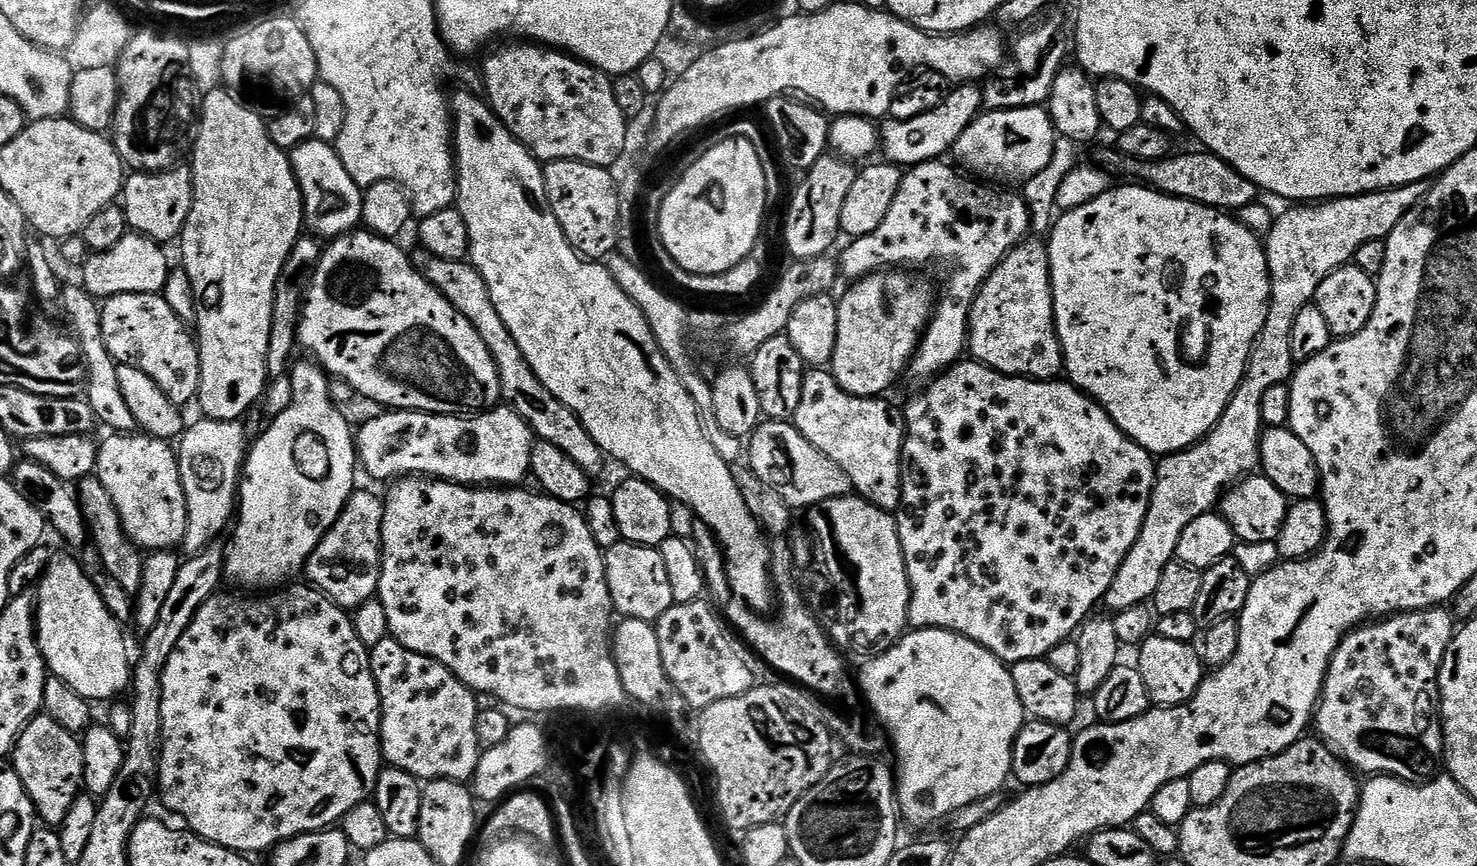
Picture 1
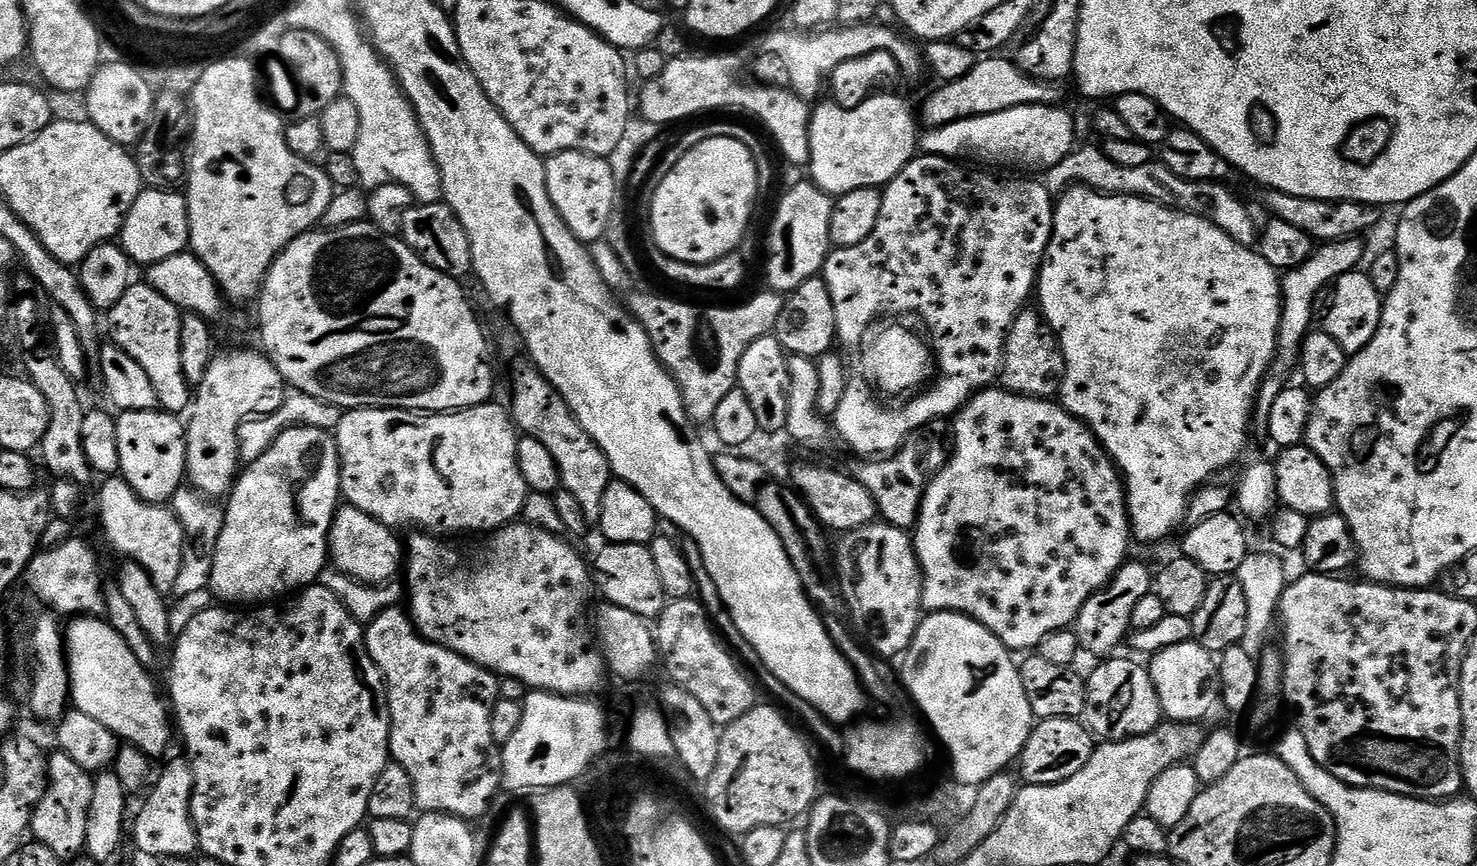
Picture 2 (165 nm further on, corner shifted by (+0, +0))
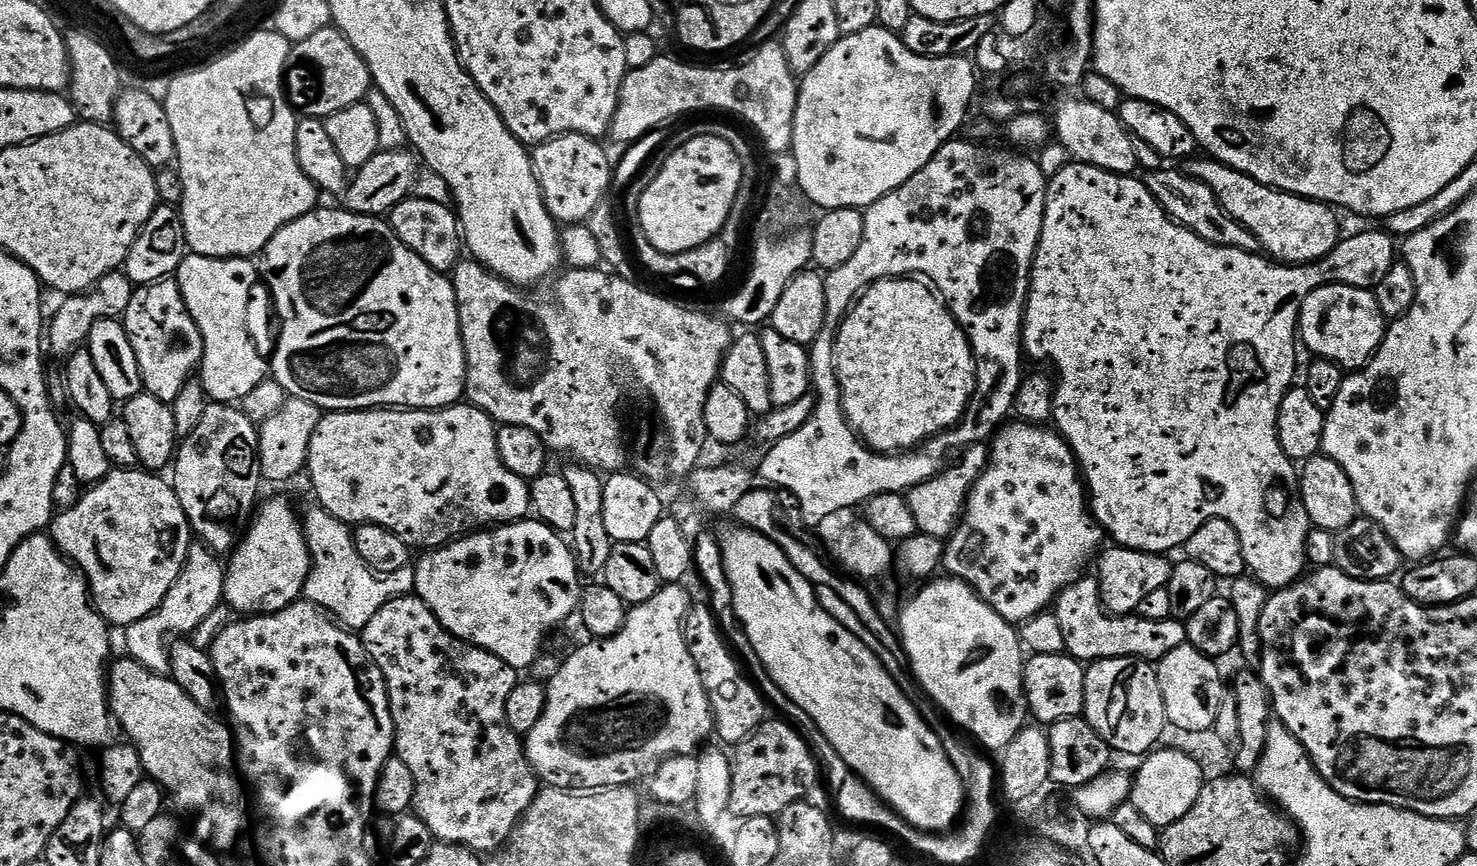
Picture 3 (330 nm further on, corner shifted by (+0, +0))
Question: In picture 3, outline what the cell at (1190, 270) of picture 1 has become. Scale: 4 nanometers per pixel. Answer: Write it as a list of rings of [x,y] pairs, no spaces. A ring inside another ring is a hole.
[[[1069,162],[1069,163],[1068,163],[1068,164],[1067,164],[1067,165],[1065,165],[1065,167],[1064,167],[1064,168],[1062,168],[1062,169],[1060,169],[1060,170],[1058,170],[1058,172],[1057,172],[1057,173],[1056,173],[1056,174],[1054,174],[1054,175],[1053,175],[1053,176],[1052,176],[1052,178],[1051,178],[1051,179],[1049,179],[1049,180],[1048,180],[1048,181],[1047,181],[1047,186],[1048,186],[1048,193],[1047,193],[1047,194],[1045,194],[1045,196],[1044,196],[1044,221],[1043,221],[1043,222],[1042,222],[1042,234],[1041,234],[1041,235],[1040,235],[1040,241],[1039,241],[1039,242],[1038,242],[1038,246],[1037,246],[1037,247],[1036,247],[1036,256],[1035,256],[1035,257],[1034,257],[1034,259],[1032,259],[1032,274],[1031,274],[1031,277],[1030,277],[1030,279],[1029,279],[1029,281],[1028,281],[1028,300],[1027,300],[1027,301],[1026,301],[1026,302],[1025,302],[1025,304],[1024,304],[1024,326],[1023,326],[1023,329],[1022,329],[1022,348],[1023,348],[1023,351],[1024,351],[1024,352],[1025,352],[1025,353],[1027,353],[1027,355],[1028,355],[1028,352],[1029,352],[1029,354],[1030,354],[1030,355],[1032,355],[1032,356],[1033,356],[1033,358],[1034,358],[1034,359],[1036,359],[1036,360],[1049,360],[1049,362],[1050,362],[1050,363],[1052,363],[1052,364],[1053,364],[1053,366],[1054,366],[1054,367],[1056,367],[1056,372],[1057,372],[1057,374],[1058,374],[1058,375],[1060,375],[1060,381],[1059,381],[1059,380],[1058,380],[1058,379],[1057,379],[1057,380],[1056,380],[1056,381],[1055,381],[1055,384],[1054,384],[1054,395],[1053,395],[1053,397],[1052,397],[1052,415],[1053,415],[1053,417],[1054,417],[1054,424],[1055,424],[1055,427],[1056,427],[1056,428],[1057,428],[1057,429],[1058,429],[1058,431],[1059,431],[1059,433],[1060,433],[1060,435],[1061,435],[1061,436],[1063,436],[1063,437],[1064,437],[1064,439],[1065,439],[1065,440],[1067,440],[1067,441],[1068,441],[1068,445],[1069,445],[1069,446],[1070,446],[1070,447],[1071,447],[1071,448],[1072,448],[1072,453],[1073,453],[1073,454],[1075,454],[1075,455],[1076,455],[1076,463],[1077,463],[1077,465],[1078,465],[1078,467],[1079,467],[1079,469],[1080,469],[1080,474],[1081,474],[1081,477],[1082,477],[1082,479],[1083,479],[1083,481],[1084,481],[1084,486],[1085,486],[1085,489],[1086,489],[1086,495],[1087,495],[1087,497],[1088,497],[1088,499],[1089,499],[1089,501],[1090,501],[1090,511],[1091,511],[1091,513],[1092,513],[1092,515],[1093,515],[1093,516],[1095,516],[1095,517],[1096,517],[1096,522],[1097,522],[1097,524],[1099,524],[1099,525],[1100,525],[1100,527],[1101,527],[1101,529],[1103,529],[1103,531],[1104,531],[1104,532],[1105,532],[1105,533],[1107,533],[1107,535],[1108,535],[1108,532],[1109,532],[1109,534],[1110,534],[1110,535],[1112,535],[1112,536],[1113,536],[1113,538],[1114,538],[1114,539],[1116,539],[1116,540],[1113,540],[1113,541],[1115,541],[1115,543],[1116,543],[1116,544],[1117,544],[1117,545],[1119,545],[1119,547],[1121,547],[1121,548],[1133,548],[1133,549],[1134,549],[1134,550],[1138,550],[1138,551],[1139,551],[1139,552],[1155,552],[1155,553],[1157,553],[1157,554],[1172,554],[1172,551],[1174,551],[1174,550],[1175,550],[1175,548],[1177,548],[1177,550],[1180,550],[1180,549],[1183,549],[1183,547],[1184,547],[1184,543],[1185,543],[1185,542],[1186,542],[1186,541],[1188,541],[1188,539],[1189,539],[1189,538],[1190,538],[1190,534],[1194,534],[1194,530],[1198,530],[1198,529],[1199,529],[1199,528],[1200,528],[1200,527],[1202,527],[1202,525],[1204,525],[1204,523],[1205,523],[1205,522],[1207,522],[1207,521],[1208,521],[1208,520],[1225,520],[1225,521],[1226,521],[1226,522],[1230,522],[1230,526],[1234,526],[1234,530],[1238,530],[1238,538],[1239,538],[1239,539],[1240,539],[1240,541],[1241,541],[1241,542],[1242,542],[1242,554],[1243,554],[1243,555],[1244,555],[1244,567],[1245,567],[1245,569],[1247,569],[1247,571],[1248,571],[1248,572],[1249,572],[1249,573],[1250,573],[1250,576],[1251,576],[1251,579],[1253,579],[1253,580],[1256,580],[1256,581],[1258,581],[1258,582],[1259,582],[1259,584],[1262,584],[1262,585],[1264,585],[1264,587],[1265,587],[1265,589],[1268,589],[1268,590],[1279,590],[1279,589],[1281,589],[1281,588],[1286,588],[1286,587],[1288,587],[1288,585],[1290,585],[1290,584],[1292,584],[1292,583],[1294,583],[1294,582],[1295,582],[1295,581],[1296,581],[1296,580],[1299,580],[1299,579],[1300,579],[1300,577],[1301,577],[1301,576],[1303,576],[1303,575],[1305,575],[1305,572],[1306,572],[1306,565],[1307,565],[1307,564],[1308,564],[1308,533],[1309,533],[1309,532],[1311,532],[1311,531],[1312,531],[1312,529],[1313,529],[1313,527],[1312,527],[1312,520],[1311,520],[1311,518],[1309,518],[1309,517],[1308,517],[1308,515],[1307,515],[1307,514],[1306,514],[1306,506],[1305,506],[1305,505],[1304,505],[1304,503],[1303,503],[1303,502],[1302,502],[1302,498],[1301,498],[1301,497],[1300,497],[1300,478],[1299,478],[1299,475],[1298,475],[1298,468],[1297,468],[1297,465],[1296,465],[1296,464],[1295,464],[1295,463],[1294,463],[1294,461],[1292,461],[1292,460],[1291,460],[1291,458],[1290,458],[1290,457],[1289,457],[1289,456],[1287,456],[1287,454],[1286,454],[1286,453],[1284,453],[1284,451],[1283,451],[1283,450],[1282,450],[1282,446],[1281,446],[1281,445],[1280,445],[1280,439],[1279,439],[1279,438],[1278,438],[1278,430],[1277,430],[1277,429],[1276,429],[1276,427],[1277,427],[1277,426],[1278,426],[1278,410],[1279,410],[1279,409],[1280,409],[1280,407],[1281,407],[1281,406],[1282,406],[1282,398],[1283,398],[1283,397],[1284,397],[1284,395],[1285,395],[1285,394],[1286,394],[1286,393],[1287,393],[1287,392],[1288,392],[1288,390],[1289,390],[1289,388],[1291,388],[1291,387],[1293,387],[1293,384],[1294,384],[1294,381],[1295,381],[1295,380],[1292,380],[1292,379],[1294,379],[1294,378],[1295,378],[1295,376],[1296,376],[1296,379],[1297,379],[1297,376],[1298,376],[1298,368],[1297,368],[1297,372],[1296,372],[1296,344],[1297,344],[1297,348],[1298,348],[1298,325],[1299,325],[1299,322],[1300,322],[1300,311],[1301,311],[1301,310],[1302,310],[1302,302],[1303,302],[1303,301],[1304,301],[1304,300],[1305,300],[1305,298],[1307,298],[1307,296],[1308,296],[1308,295],[1309,295],[1309,294],[1311,294],[1311,292],[1313,292],[1313,291],[1314,291],[1314,290],[1318,290],[1318,289],[1319,289],[1319,288],[1321,288],[1321,287],[1322,287],[1322,285],[1324,285],[1324,284],[1345,284],[1345,285],[1346,285],[1346,286],[1354,286],[1354,287],[1355,287],[1355,288],[1367,288],[1367,289],[1369,289],[1369,290],[1374,290],[1374,289],[1376,289],[1376,287],[1377,287],[1377,286],[1378,286],[1378,282],[1382,282],[1382,278],[1386,278],[1386,273],[1388,273],[1388,272],[1389,272],[1389,270],[1391,270],[1391,269],[1392,269],[1392,265],[1393,265],[1393,264],[1395,264],[1395,263],[1397,263],[1397,260],[1398,260],[1398,244],[1397,244],[1397,241],[1396,241],[1396,240],[1395,240],[1395,239],[1393,239],[1393,237],[1391,237],[1391,236],[1389,236],[1389,235],[1388,235],[1388,233],[1387,233],[1387,231],[1384,231],[1384,230],[1380,230],[1380,232],[1360,232],[1360,233],[1358,233],[1358,234],[1357,234],[1357,236],[1348,236],[1348,235],[1345,235],[1345,236],[1344,236],[1344,237],[1343,237],[1343,238],[1341,238],[1341,239],[1340,239],[1340,240],[1339,240],[1339,242],[1338,242],[1338,243],[1337,243],[1337,244],[1336,244],[1336,245],[1335,245],[1335,246],[1334,246],[1334,250],[1330,250],[1330,254],[1329,254],[1329,255],[1328,255],[1328,256],[1327,256],[1327,257],[1326,257],[1326,258],[1322,258],[1322,259],[1321,259],[1321,260],[1318,260],[1318,261],[1316,261],[1316,263],[1315,263],[1315,264],[1297,264],[1297,265],[1295,265],[1295,266],[1285,266],[1285,265],[1283,265],[1283,264],[1281,264],[1281,263],[1279,263],[1279,262],[1273,262],[1273,261],[1272,261],[1272,260],[1271,260],[1271,259],[1268,259],[1268,258],[1265,258],[1265,257],[1264,257],[1264,256],[1263,256],[1263,255],[1260,255],[1260,254],[1257,254],[1257,253],[1256,253],[1256,252],[1244,252],[1244,251],[1242,251],[1242,250],[1241,250],[1241,249],[1234,249],[1234,248],[1227,248],[1227,247],[1226,247],[1226,246],[1224,246],[1224,245],[1214,245],[1214,244],[1211,244],[1211,243],[1210,243],[1210,242],[1208,242],[1208,241],[1204,241],[1204,240],[1203,240],[1203,238],[1202,238],[1202,237],[1200,237],[1200,236],[1199,236],[1199,235],[1198,235],[1198,234],[1196,234],[1196,233],[1194,233],[1194,232],[1192,232],[1192,231],[1191,231],[1191,230],[1190,230],[1190,229],[1188,229],[1188,228],[1184,228],[1184,227],[1183,227],[1183,225],[1181,225],[1181,224],[1177,224],[1177,223],[1176,223],[1176,221],[1174,221],[1174,220],[1173,220],[1173,219],[1172,219],[1172,218],[1171,218],[1171,216],[1169,216],[1169,215],[1168,215],[1168,213],[1167,213],[1167,212],[1165,212],[1165,211],[1164,211],[1164,208],[1163,208],[1163,207],[1162,207],[1162,205],[1160,205],[1160,204],[1159,204],[1159,202],[1157,202],[1157,201],[1156,201],[1156,200],[1155,200],[1155,196],[1154,196],[1154,194],[1152,194],[1152,193],[1151,193],[1151,192],[1150,192],[1150,190],[1149,190],[1149,189],[1148,189],[1148,188],[1147,188],[1147,186],[1146,186],[1146,184],[1145,184],[1145,181],[1144,181],[1144,180],[1143,180],[1143,179],[1140,179],[1140,178],[1139,178],[1139,180],[1135,180],[1135,179],[1136,179],[1136,178],[1137,178],[1137,177],[1136,177],[1136,176],[1135,176],[1135,175],[1132,175],[1132,174],[1129,174],[1129,175],[1127,175],[1127,176],[1120,176],[1120,175],[1119,175],[1119,174],[1118,174],[1118,173],[1117,173],[1117,172],[1107,172],[1107,171],[1106,171],[1106,170],[1102,170],[1102,169],[1101,169],[1101,168],[1099,168],[1099,167],[1098,167],[1098,166],[1090,166],[1090,165],[1089,165],[1089,164],[1082,164],[1082,163],[1079,163],[1079,162]]]

